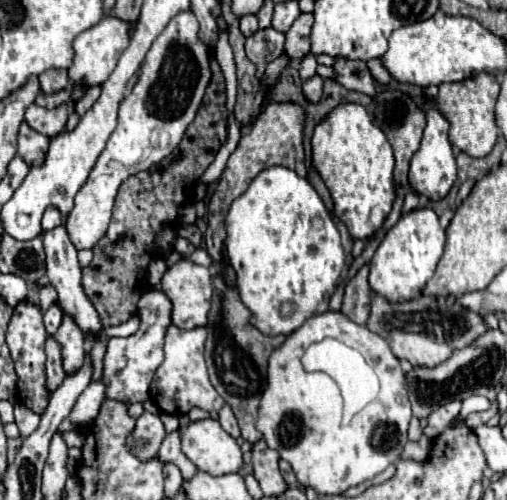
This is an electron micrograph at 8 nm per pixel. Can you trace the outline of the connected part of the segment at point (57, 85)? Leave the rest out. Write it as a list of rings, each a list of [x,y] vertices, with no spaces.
[[[48,69],[40,73],[38,79],[40,79],[40,87],[44,93],[54,93],[58,89],[64,89],[70,83],[66,69]]]

